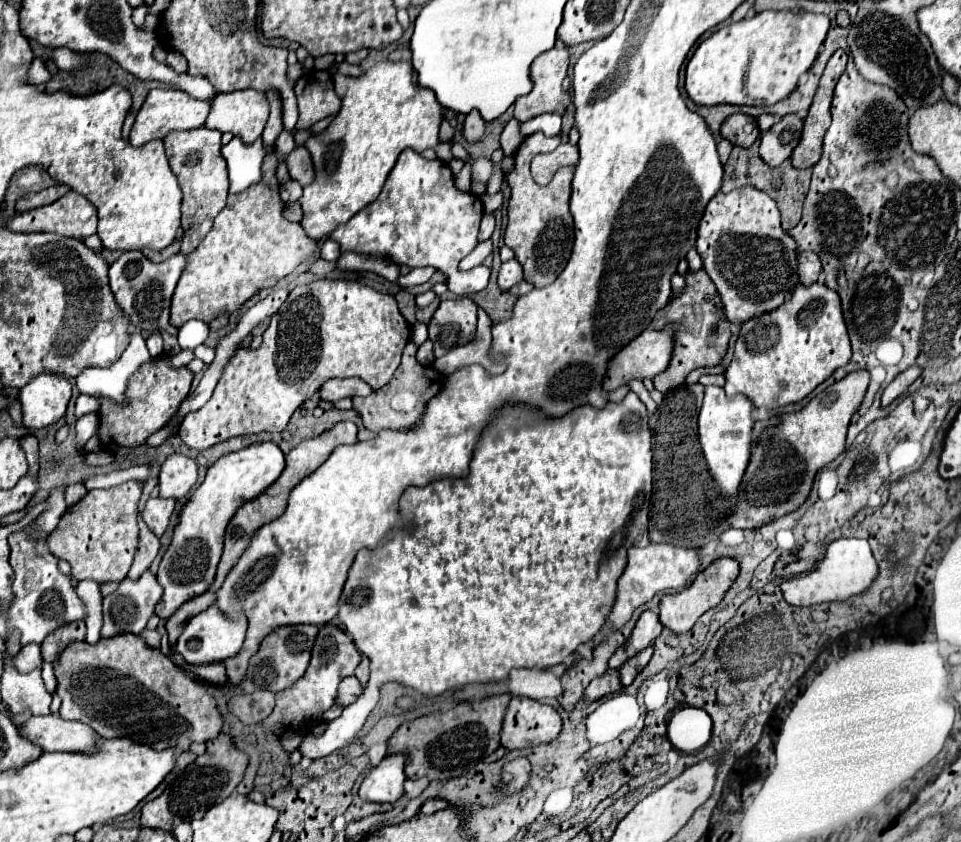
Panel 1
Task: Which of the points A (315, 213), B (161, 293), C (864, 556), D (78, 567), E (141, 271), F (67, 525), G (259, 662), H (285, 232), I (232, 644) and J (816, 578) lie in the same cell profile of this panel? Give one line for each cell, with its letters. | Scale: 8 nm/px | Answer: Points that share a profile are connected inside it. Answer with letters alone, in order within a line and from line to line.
A
B E
C J
D F
G
H
I

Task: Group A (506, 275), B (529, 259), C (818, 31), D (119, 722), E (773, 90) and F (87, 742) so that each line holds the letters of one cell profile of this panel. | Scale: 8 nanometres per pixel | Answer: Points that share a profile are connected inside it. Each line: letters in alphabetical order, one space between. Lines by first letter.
A
B
C E
D
F

